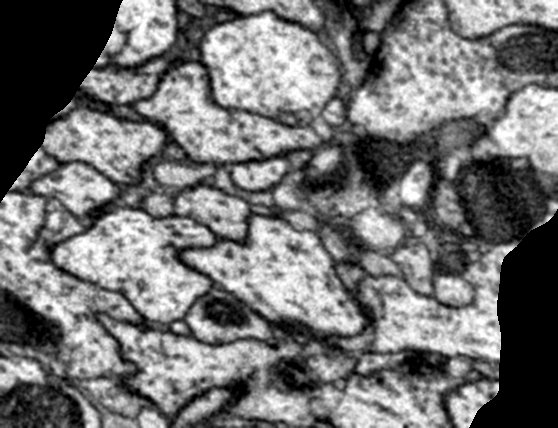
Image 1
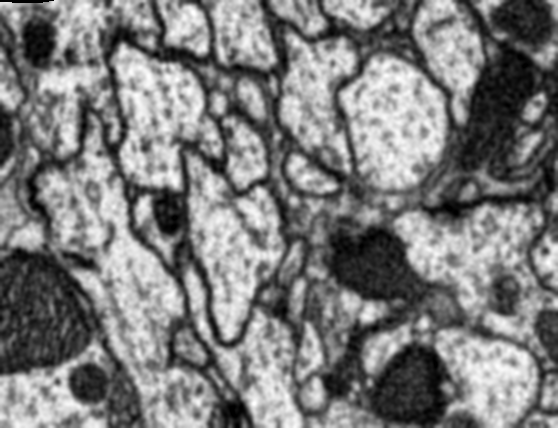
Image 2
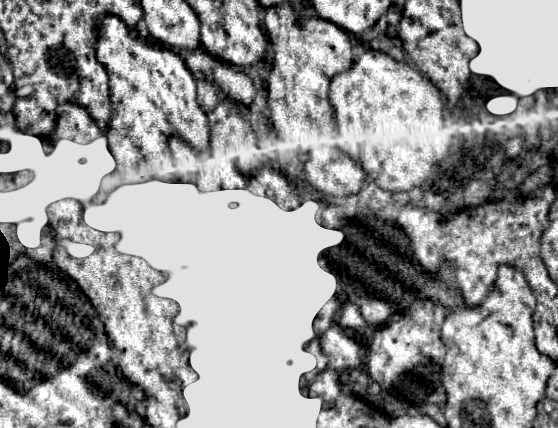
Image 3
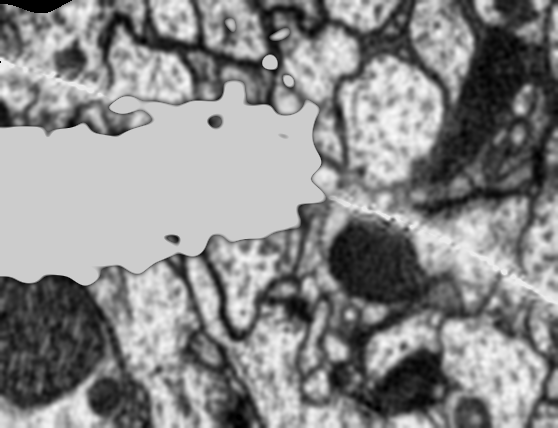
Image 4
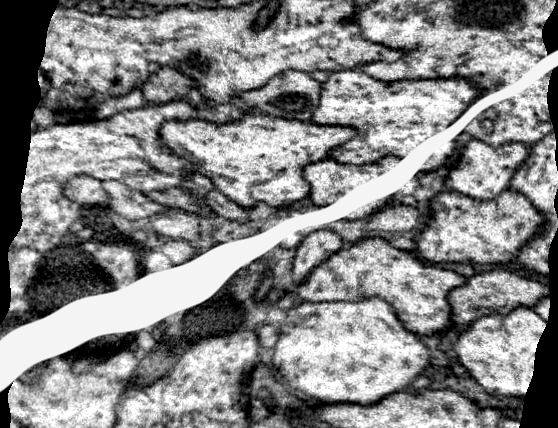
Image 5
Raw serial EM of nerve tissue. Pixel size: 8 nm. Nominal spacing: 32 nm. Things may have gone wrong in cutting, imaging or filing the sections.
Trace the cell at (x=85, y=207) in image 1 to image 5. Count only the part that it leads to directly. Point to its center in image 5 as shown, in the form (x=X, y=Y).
(x=481, y=171)

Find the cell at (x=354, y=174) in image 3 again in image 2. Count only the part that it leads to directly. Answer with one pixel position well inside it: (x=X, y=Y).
(x=302, y=173)

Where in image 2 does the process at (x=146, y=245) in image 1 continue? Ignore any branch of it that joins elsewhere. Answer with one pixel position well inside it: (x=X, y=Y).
(x=164, y=105)

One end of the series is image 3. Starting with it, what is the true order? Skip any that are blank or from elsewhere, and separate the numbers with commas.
3, 4, 2, 5, 1

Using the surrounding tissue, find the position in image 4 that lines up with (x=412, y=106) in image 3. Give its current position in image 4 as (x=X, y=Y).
(x=417, y=102)

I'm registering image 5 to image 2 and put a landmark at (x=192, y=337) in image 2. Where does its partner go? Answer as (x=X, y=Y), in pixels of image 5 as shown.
(x=174, y=94)

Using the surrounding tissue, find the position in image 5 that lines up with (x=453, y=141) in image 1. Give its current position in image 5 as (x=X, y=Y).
(x=150, y=360)

